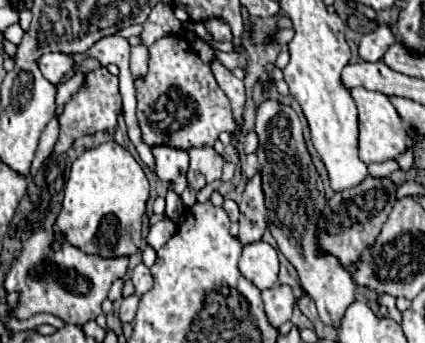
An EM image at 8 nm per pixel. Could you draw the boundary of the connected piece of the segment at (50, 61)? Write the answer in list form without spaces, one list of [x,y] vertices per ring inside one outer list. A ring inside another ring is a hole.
[[[48,53],[48,55],[40,57],[38,65],[40,65],[40,71],[44,77],[50,83],[58,85],[62,77],[72,71],[74,61],[72,61],[72,57],[64,55],[64,53]]]

